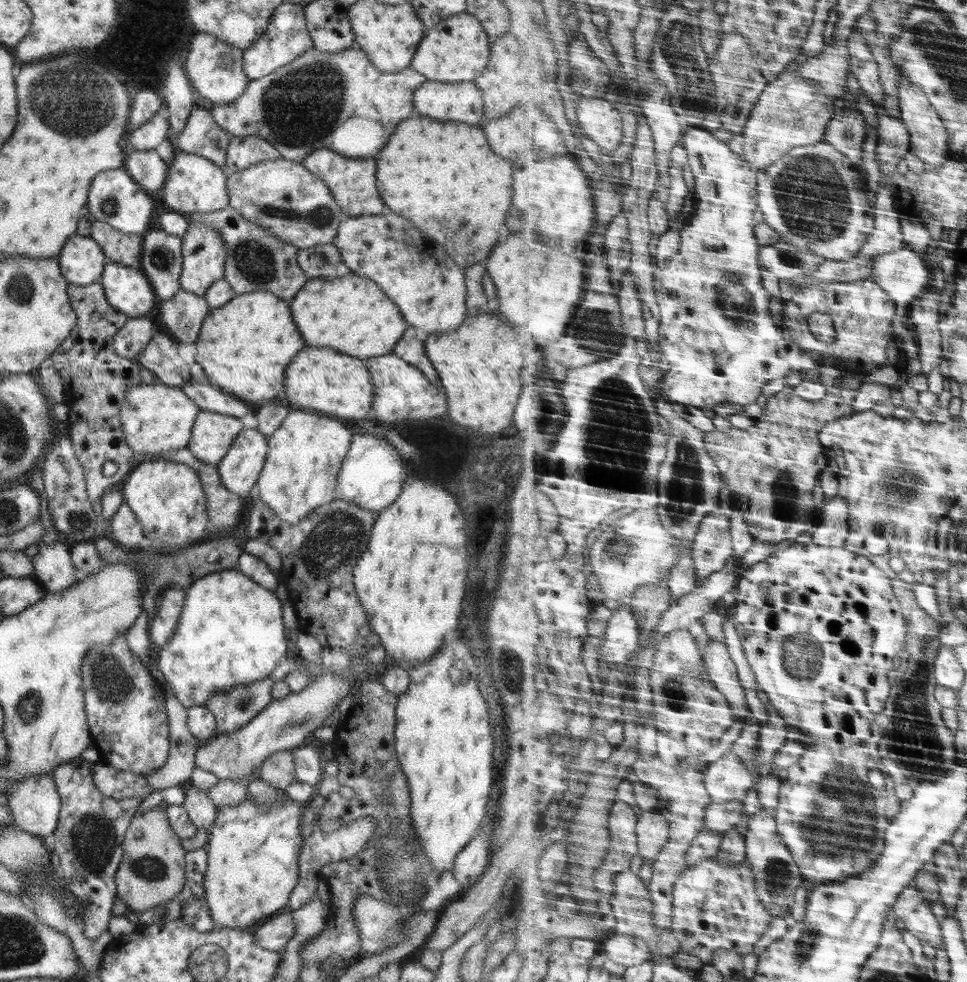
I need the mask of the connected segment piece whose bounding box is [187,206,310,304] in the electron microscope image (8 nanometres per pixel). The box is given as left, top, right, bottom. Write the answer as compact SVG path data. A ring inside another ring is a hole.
M230 206L216 212L187 214L189 223L202 223L206 227L216 228L222 235L227 247L225 264L226 279L235 295L266 290L278 299L290 304L294 296L309 281L309 277L298 266L297 254L299 248L293 243L282 242L272 234L272 224L269 228L258 227L246 220L238 211Z

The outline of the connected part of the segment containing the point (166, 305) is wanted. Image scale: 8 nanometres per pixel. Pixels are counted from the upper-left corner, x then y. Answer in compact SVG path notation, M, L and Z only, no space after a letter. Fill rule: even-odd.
M180 289L170 300L159 301L153 314L160 329L172 336L178 343L193 344L199 337L204 318L210 312L204 296L196 296ZM182 320L190 322L190 330L178 330Z

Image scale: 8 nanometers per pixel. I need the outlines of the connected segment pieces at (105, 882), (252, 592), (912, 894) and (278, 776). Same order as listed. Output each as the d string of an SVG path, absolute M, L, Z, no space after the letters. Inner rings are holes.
M76 758L56 767L51 776L61 798L57 827L50 835L55 862L62 872L66 888L83 904L81 912L84 936L97 940L108 929L113 918L112 908L118 903L115 872L123 855L123 840L134 818L141 796L118 800L104 796L94 785L91 766L94 762Z
M237 568L210 573L185 590L185 601L173 635L168 644L157 648L158 669L182 706L187 710L204 707L213 692L230 691L236 685L250 685L272 675L290 645L288 629L282 620L281 602L274 591L260 586Z
M914 880L898 899L894 911L905 923L905 928L920 941L930 943L936 950L946 949L943 926L932 912L932 904L920 893Z
M289 750L278 751L270 755L260 766L258 776L274 789L286 791L295 781L294 761Z

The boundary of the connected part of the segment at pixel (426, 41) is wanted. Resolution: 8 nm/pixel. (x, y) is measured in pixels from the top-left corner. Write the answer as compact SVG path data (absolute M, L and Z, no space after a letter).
M462 12L449 16L432 28L425 29L412 57L411 67L427 80L446 83L473 81L484 72L488 64L492 40L473 14Z

